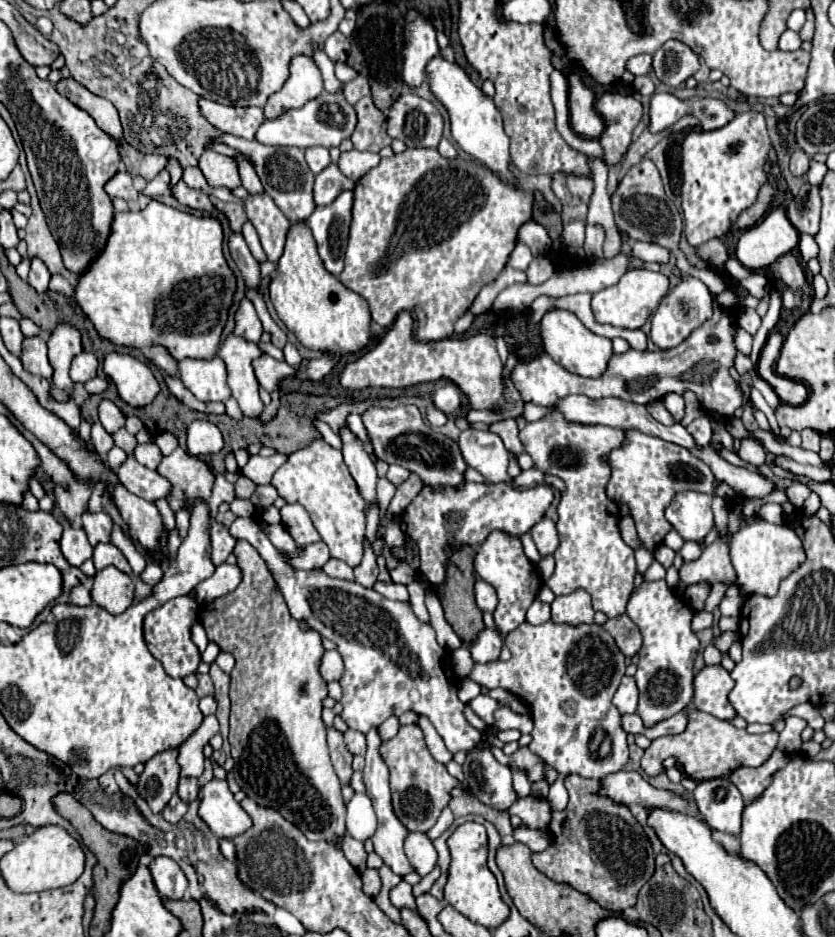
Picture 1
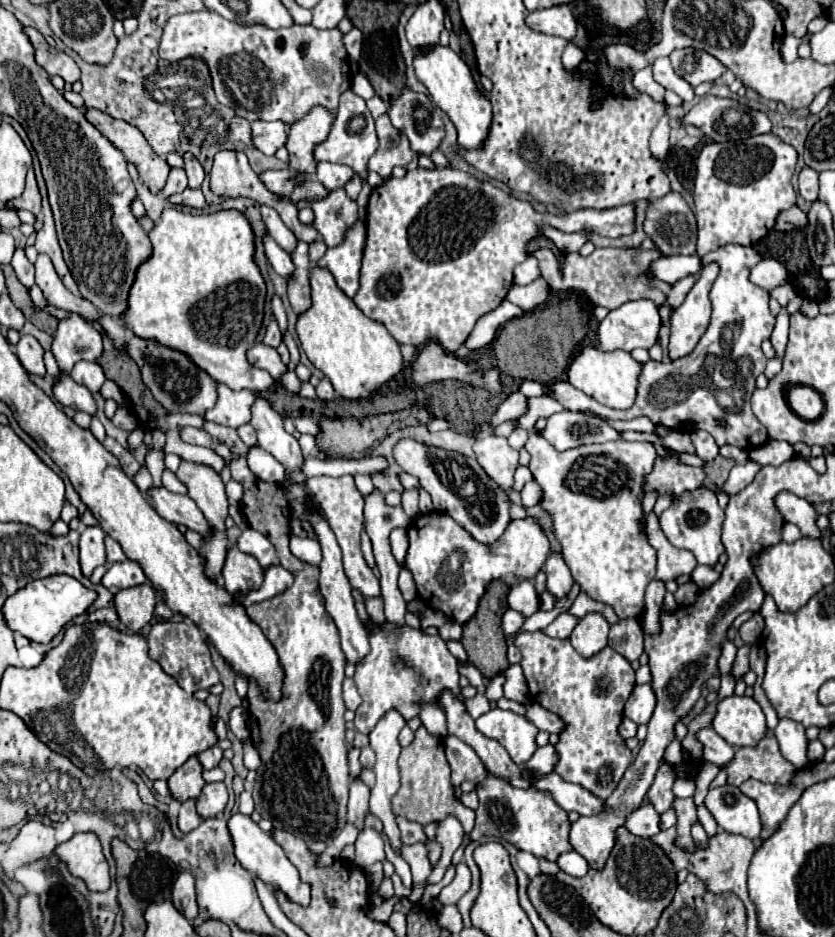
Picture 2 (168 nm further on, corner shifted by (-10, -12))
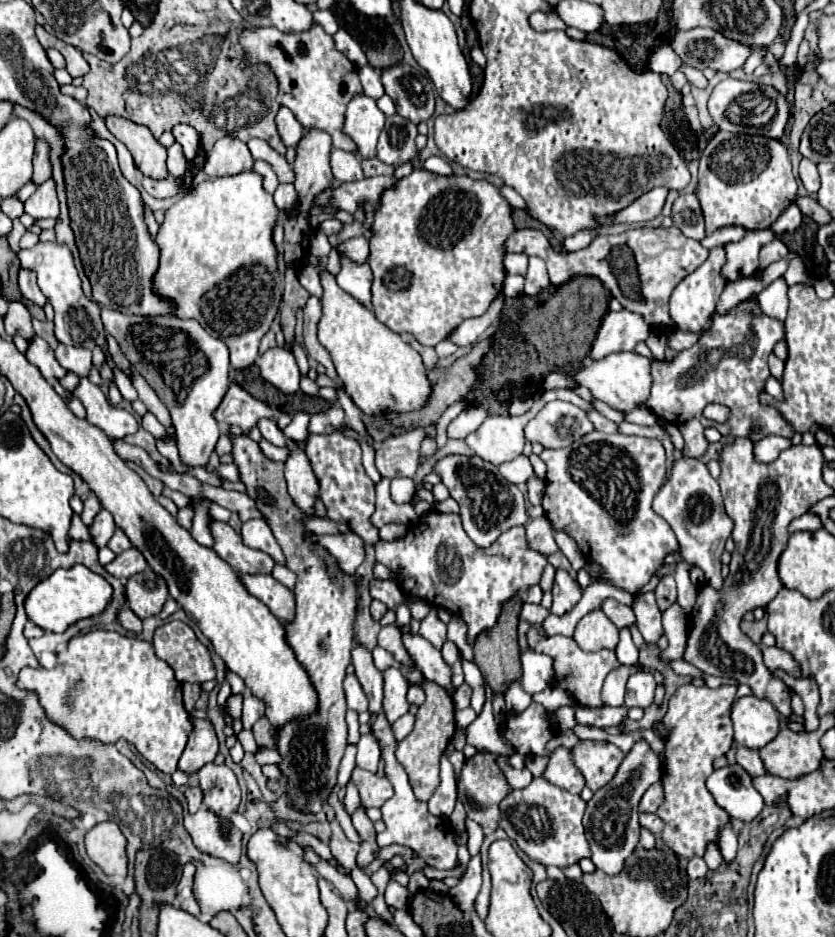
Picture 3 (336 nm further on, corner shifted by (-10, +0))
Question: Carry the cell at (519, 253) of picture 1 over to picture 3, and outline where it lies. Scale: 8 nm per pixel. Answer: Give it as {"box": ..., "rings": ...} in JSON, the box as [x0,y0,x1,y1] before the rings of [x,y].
{"box":[505,254,529,276],"rings":[[[507,254],[505,256],[505,272],[525,276],[527,262],[529,262],[529,256],[525,256],[525,254]]]}

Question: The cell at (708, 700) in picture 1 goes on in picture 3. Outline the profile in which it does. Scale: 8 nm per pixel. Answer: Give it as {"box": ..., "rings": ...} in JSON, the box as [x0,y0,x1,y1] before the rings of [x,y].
{"box":[731,694,779,750],"rings":[[[753,694],[733,702],[731,722],[735,728],[735,742],[753,750],[771,742],[779,732],[779,720],[773,704]]]}

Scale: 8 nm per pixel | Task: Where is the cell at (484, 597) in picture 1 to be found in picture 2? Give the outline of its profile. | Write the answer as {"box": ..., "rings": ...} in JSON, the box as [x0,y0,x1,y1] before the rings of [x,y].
{"box":[503,610,525,636],"rings":[[[507,610],[505,616],[503,616],[503,632],[507,636],[513,636],[513,634],[517,634],[521,630],[523,622],[525,622],[525,616],[521,616],[515,610]]]}

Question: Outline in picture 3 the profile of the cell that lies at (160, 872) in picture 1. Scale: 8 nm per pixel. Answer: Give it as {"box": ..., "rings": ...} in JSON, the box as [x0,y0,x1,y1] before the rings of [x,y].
{"box":[173,864,199,916],"rings":[[[185,864],[173,904],[177,908],[193,914],[193,916],[199,916],[199,904],[197,904],[197,900],[193,896],[193,876],[195,876],[195,866],[193,864]]]}

